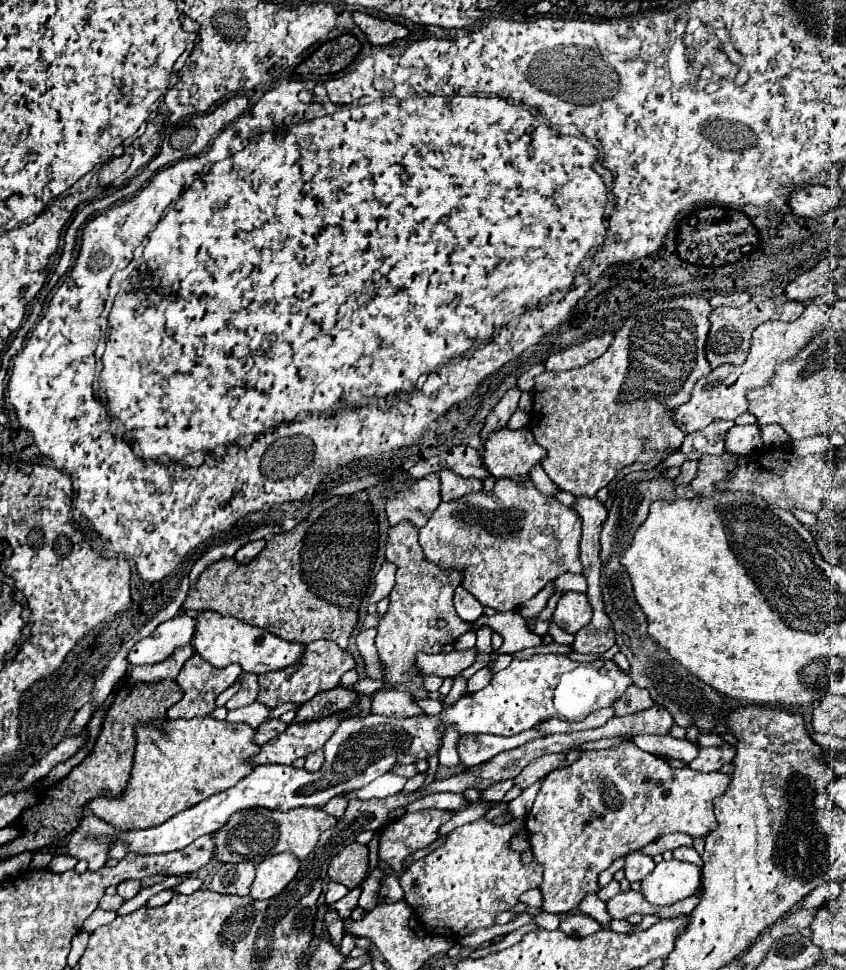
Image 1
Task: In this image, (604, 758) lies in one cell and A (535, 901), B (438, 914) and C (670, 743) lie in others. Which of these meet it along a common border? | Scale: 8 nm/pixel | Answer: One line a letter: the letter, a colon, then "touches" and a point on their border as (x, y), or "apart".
A: touches (541, 897)
B: touches (541, 873)
C: touches (647, 751)

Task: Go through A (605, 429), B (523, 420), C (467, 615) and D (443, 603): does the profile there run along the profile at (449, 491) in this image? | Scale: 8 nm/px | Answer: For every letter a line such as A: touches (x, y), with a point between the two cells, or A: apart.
A: apart
B: apart
C: apart
D: apart

